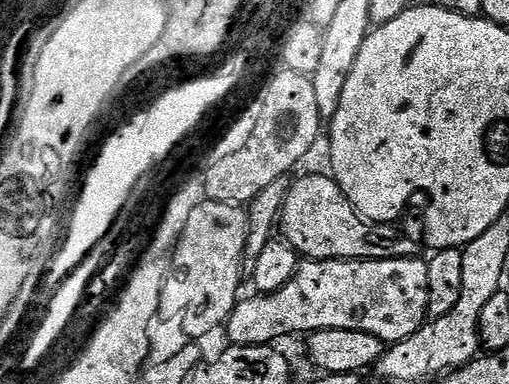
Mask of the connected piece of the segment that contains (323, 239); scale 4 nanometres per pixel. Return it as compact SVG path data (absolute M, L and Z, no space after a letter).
M327 173L296 178L287 194L281 216L282 238L308 260L409 259L418 256L418 245L397 228L389 223L373 223L364 219Z

